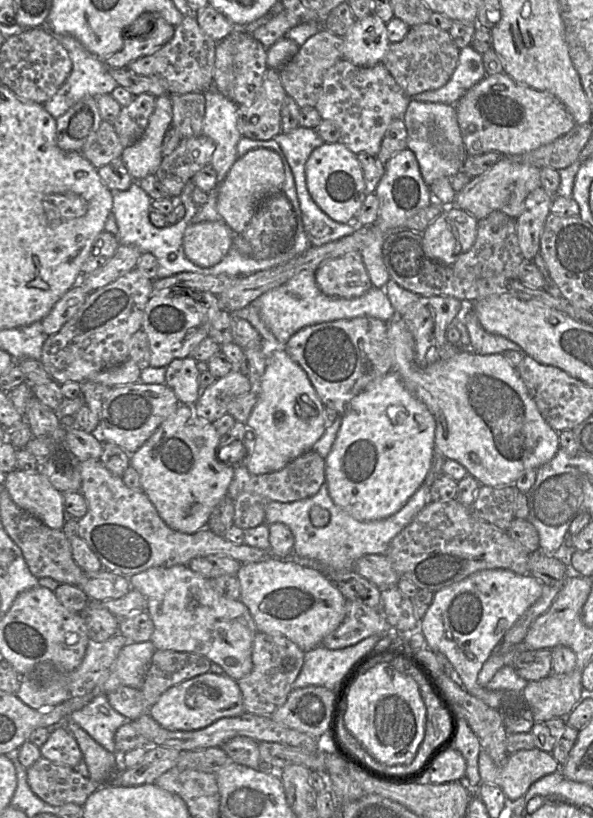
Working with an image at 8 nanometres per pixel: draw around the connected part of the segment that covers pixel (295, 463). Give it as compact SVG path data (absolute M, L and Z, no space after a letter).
M313 449L291 460L281 470L251 475L242 491L233 501L234 525L245 530L265 521L265 507L270 501L293 502L314 496L326 481L325 459Z

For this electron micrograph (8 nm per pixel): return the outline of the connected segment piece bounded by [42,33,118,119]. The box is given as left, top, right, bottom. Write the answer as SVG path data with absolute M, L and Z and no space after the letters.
M53 34L53 37L68 52L72 62L72 70L66 81L58 91L43 105L44 109L55 119L63 115L69 108L84 97L97 97L103 94L111 94L117 82L110 75L104 64L104 60L92 55L77 39L69 35Z

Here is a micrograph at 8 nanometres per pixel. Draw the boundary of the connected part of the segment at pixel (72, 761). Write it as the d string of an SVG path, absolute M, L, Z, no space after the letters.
M63 725L51 728L47 740L39 747L39 749L42 757L69 767L74 767L83 758L75 738Z

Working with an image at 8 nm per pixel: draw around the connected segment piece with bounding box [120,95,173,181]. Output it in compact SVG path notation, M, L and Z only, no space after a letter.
M170 96L157 97L143 135L133 145L123 149L120 158L134 181L154 174L159 167L163 159L163 138L172 126L172 116Z

